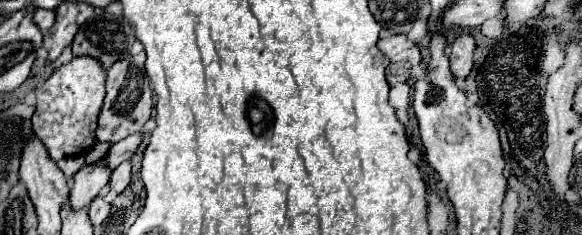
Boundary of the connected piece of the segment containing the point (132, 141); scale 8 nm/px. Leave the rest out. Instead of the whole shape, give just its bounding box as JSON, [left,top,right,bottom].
[106,133,142,169]

